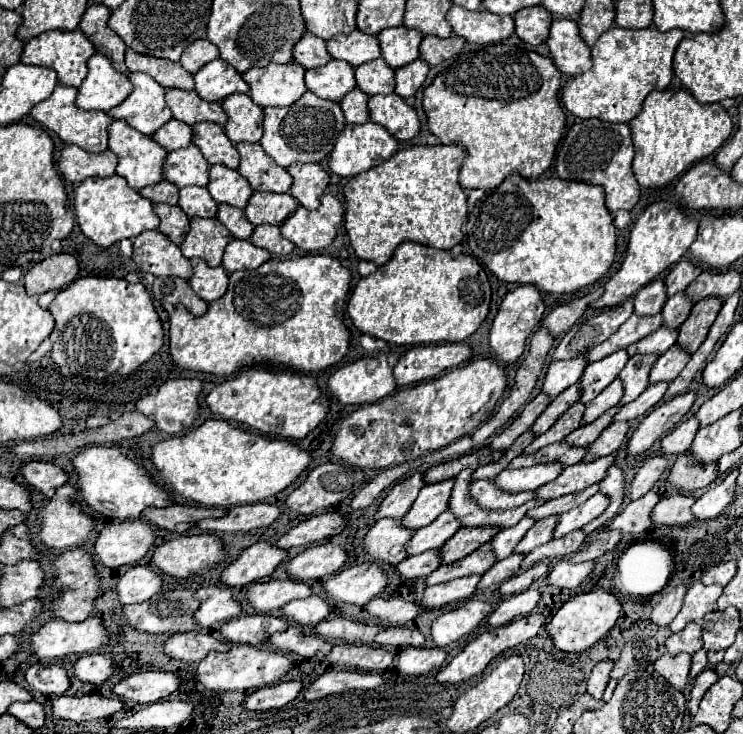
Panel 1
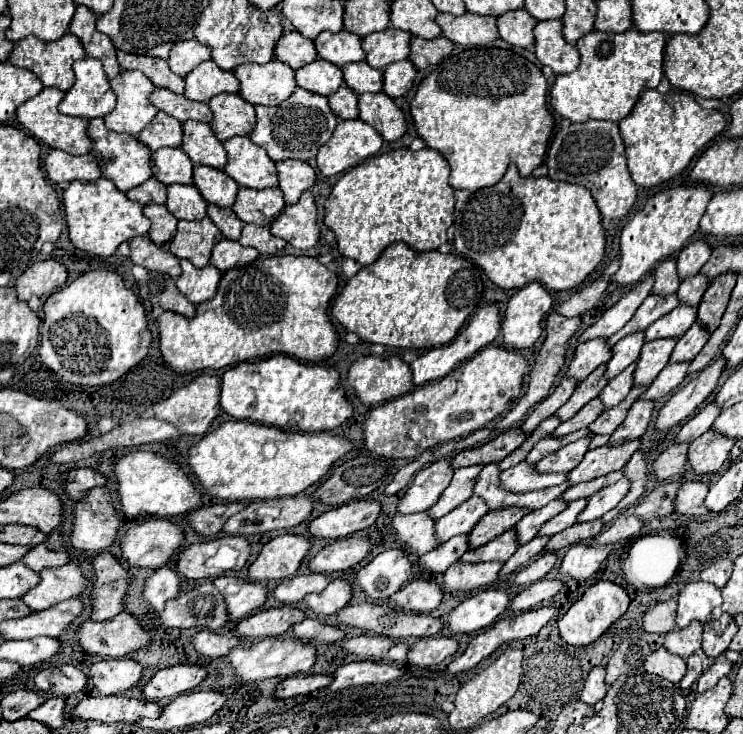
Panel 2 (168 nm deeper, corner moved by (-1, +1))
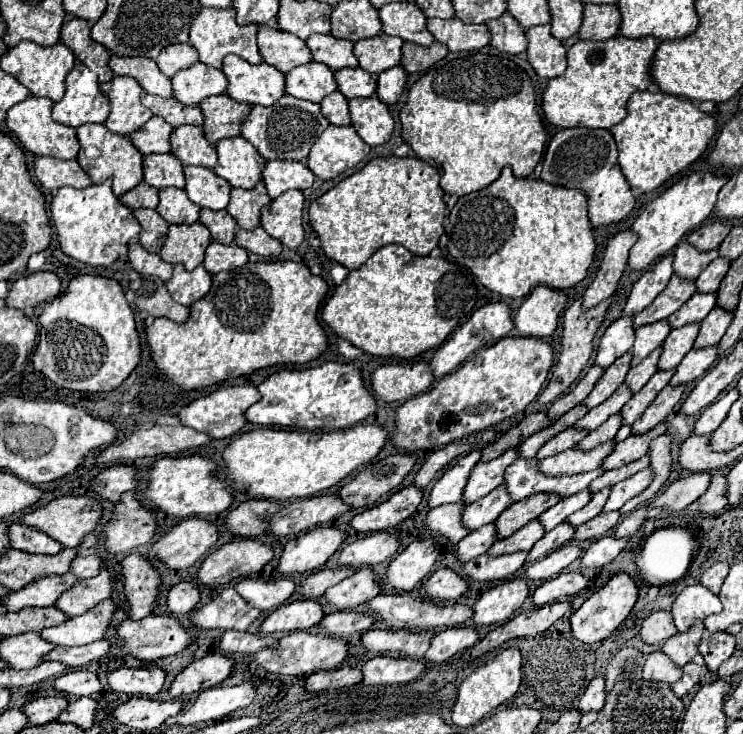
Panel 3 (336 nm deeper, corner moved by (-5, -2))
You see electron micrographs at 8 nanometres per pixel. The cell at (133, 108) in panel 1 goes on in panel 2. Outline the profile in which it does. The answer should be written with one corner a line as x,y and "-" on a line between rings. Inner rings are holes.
122,71
110,81
118,103
112,113
104,117
106,127
118,133
138,135
158,113
148,101
148,95
156,89
154,83
142,71

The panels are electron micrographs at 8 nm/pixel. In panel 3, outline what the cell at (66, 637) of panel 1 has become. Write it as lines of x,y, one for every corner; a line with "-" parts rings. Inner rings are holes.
150,614
144,620
124,620
118,626
118,634
124,638
124,652
140,660
158,660
180,654
196,640
174,616
156,616
156,614

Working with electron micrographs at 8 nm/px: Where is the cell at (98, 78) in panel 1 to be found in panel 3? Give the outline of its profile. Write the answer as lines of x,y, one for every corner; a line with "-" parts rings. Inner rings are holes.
76,64
72,68
72,72
66,76
64,98
52,106
54,122
64,124
64,126
72,126
72,128
78,128
82,124
92,124
92,122
94,124
102,124
108,118
108,112
110,112
108,98
100,92
96,74
92,70
88,70
84,64

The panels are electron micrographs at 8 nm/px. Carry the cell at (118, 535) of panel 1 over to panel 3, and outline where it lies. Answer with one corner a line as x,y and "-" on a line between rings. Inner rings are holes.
186,518
154,542
154,556
168,568
184,570
206,558
218,542
218,526
202,518

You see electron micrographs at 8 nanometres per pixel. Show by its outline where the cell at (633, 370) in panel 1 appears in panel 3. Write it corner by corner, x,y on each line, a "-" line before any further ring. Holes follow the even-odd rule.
692,322
682,328
674,328
668,334
668,338
664,340
664,346
662,346
664,352
660,356
658,370
672,370
674,366
678,366
680,360
692,350
694,340
698,336
698,330
700,330
698,322

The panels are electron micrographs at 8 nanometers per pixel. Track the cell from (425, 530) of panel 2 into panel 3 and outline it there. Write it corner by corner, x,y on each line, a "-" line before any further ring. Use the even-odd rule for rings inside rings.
456,502
456,504
444,504
444,506
438,506
438,508
432,508
428,518
426,518
426,524
436,532
436,534
442,534
446,536
452,544
460,542
470,530
464,526
462,522
462,514
464,514
464,502

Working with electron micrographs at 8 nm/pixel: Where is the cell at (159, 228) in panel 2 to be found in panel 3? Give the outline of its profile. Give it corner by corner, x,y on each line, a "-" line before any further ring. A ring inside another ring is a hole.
148,208
134,210
134,218
142,226
140,236
138,236
140,244
148,252
160,252
162,242
164,242
166,232
168,232
168,222
156,210
148,210

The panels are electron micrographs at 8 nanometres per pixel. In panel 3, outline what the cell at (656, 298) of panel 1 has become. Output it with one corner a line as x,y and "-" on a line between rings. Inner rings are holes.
684,240
678,244
678,248
674,252
674,272
680,278
696,280
698,274
718,256
720,256
718,248
710,250
710,252
700,252
700,250
694,250
694,246

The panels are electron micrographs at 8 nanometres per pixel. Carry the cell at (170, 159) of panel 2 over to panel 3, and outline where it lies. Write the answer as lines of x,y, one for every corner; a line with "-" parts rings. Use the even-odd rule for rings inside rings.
148,154
144,156
144,182
148,186
154,186
156,190
174,186
184,186
184,174
182,164
172,154

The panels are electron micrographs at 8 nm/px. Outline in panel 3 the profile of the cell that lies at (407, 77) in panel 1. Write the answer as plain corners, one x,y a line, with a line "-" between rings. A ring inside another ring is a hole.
394,66
390,70
380,72
378,78
376,78
376,96
378,96
378,100
384,102
384,104
398,102
398,98
402,96
406,78
408,78
408,74
400,66

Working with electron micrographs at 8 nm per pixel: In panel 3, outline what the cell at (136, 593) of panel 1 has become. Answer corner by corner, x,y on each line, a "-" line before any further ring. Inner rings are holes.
178,582
168,594
168,610
172,614
188,614
200,602
200,590
192,582

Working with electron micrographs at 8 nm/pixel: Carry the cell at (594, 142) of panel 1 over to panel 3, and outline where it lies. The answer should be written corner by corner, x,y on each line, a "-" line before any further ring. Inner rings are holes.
568,128
560,130
552,136
546,146
544,160
542,160
542,180
564,186
564,188
578,188
588,198
588,218
590,224
606,226
620,222
628,212
634,208
632,190
618,166
618,150
610,130
590,130
590,128

